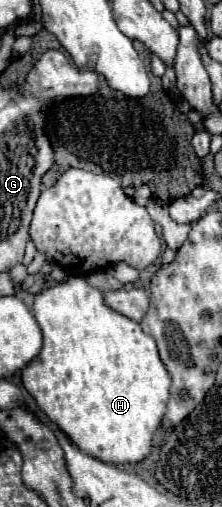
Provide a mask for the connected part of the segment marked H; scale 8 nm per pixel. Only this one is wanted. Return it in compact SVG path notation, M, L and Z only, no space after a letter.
M69 276L67 282L59 282L59 284L53 284L45 290L41 290L39 294L35 294L35 302L33 302L33 314L35 314L35 320L39 322L41 330L43 330L43 348L39 352L39 356L35 356L21 372L21 382L25 386L25 390L35 398L35 402L39 404L39 408L73 440L73 444L77 444L79 450L83 450L85 454L93 456L93 458L99 458L103 462L111 462L111 464L125 464L125 462L139 462L143 460L145 456L149 456L151 452L151 438L155 434L155 430L159 428L161 424L161 418L165 416L165 410L167 410L167 400L169 400L169 374L163 366L163 362L159 360L159 354L157 354L157 346L155 346L155 340L145 334L139 326L139 322L115 312L113 308L109 308L105 304L105 294L91 286L83 276Z

